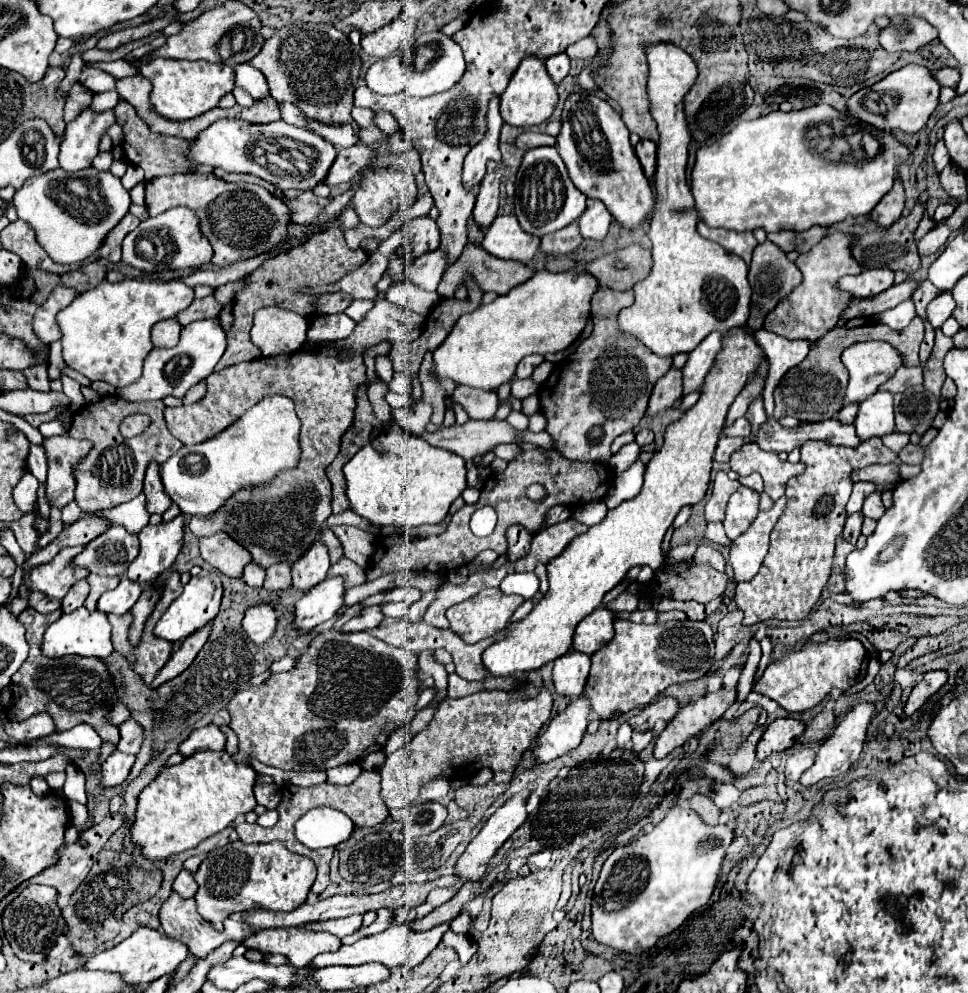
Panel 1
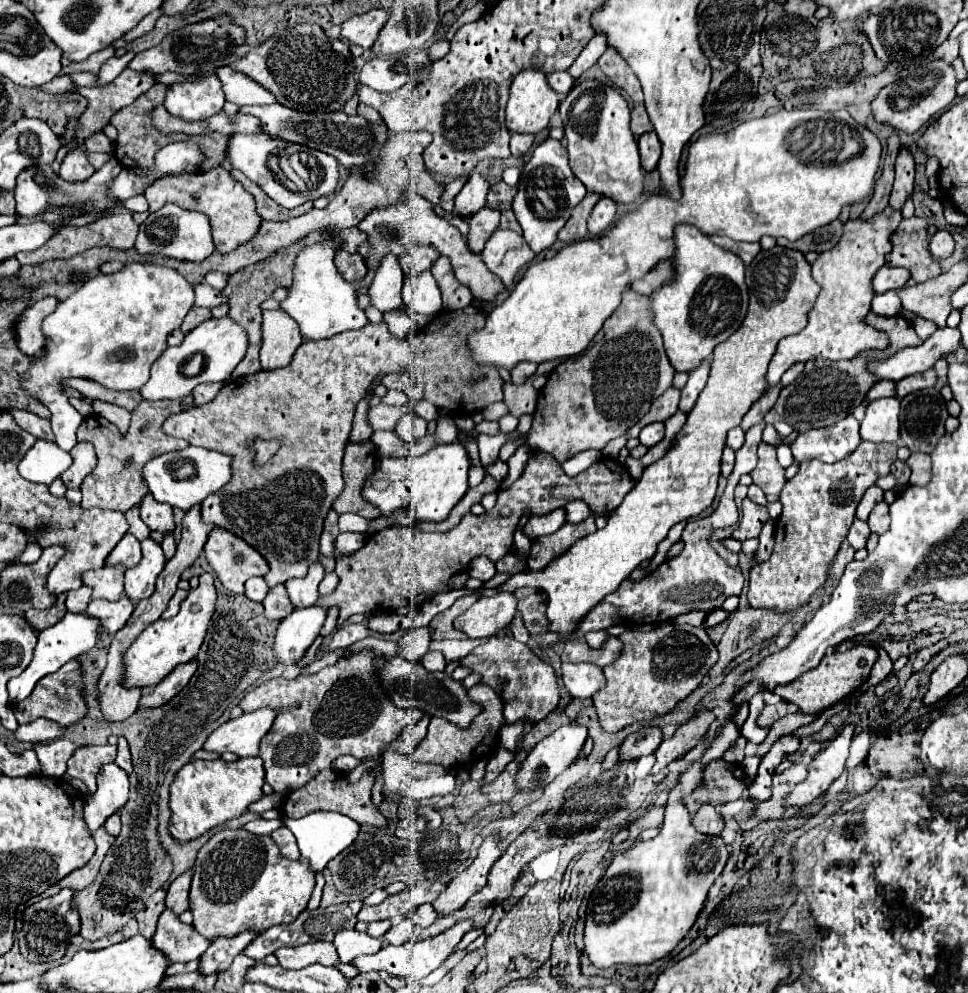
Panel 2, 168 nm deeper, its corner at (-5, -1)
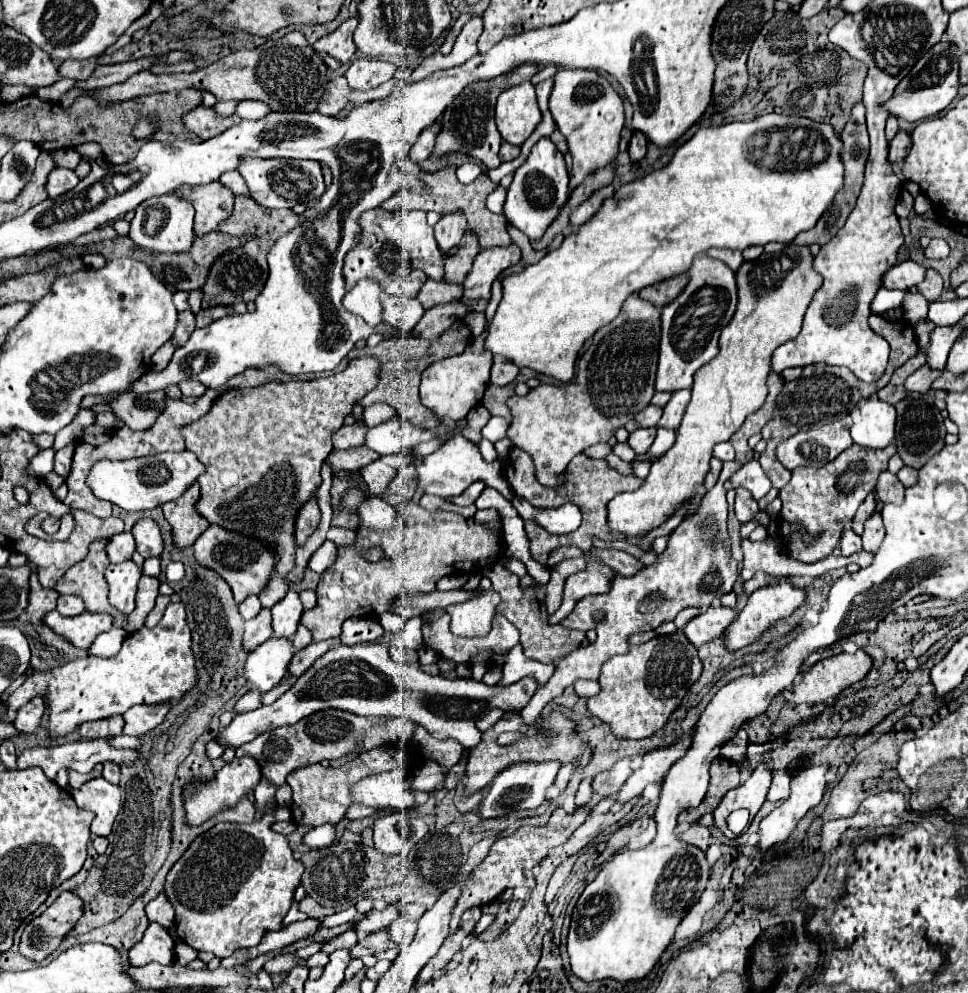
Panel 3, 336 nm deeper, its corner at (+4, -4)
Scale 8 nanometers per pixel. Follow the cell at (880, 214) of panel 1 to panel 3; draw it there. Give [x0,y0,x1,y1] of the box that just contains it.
[890,132,912,162]

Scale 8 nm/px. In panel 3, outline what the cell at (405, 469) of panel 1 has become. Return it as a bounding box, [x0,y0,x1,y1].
[418,434,514,500]

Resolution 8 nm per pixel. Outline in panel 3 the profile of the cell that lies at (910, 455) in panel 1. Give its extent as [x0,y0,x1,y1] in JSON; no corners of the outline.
[876,470,904,504]

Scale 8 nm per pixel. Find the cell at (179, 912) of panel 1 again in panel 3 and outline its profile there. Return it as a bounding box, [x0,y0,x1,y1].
[128,924,174,966]

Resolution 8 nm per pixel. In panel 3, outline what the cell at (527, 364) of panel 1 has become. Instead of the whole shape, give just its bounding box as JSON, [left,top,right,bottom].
[490,356,518,386]

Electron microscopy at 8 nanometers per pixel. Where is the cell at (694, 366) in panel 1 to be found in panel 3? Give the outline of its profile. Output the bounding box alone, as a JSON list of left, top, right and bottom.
[658,390,690,430]

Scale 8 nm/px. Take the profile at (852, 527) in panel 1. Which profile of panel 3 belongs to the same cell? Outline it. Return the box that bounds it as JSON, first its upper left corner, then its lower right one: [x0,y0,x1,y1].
[840,528,862,556]

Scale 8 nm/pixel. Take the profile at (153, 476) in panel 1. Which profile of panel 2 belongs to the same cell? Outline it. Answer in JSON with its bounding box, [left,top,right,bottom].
[141,493,175,533]

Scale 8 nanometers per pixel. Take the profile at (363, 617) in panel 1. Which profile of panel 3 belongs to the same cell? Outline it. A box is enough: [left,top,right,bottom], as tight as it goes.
[288,640,338,678]

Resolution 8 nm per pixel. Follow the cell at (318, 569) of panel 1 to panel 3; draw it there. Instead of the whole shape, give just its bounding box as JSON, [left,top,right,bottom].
[272,590,302,638]

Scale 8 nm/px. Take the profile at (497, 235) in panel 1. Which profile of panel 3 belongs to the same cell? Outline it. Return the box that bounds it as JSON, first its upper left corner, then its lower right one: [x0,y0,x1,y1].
[462,244,520,300]

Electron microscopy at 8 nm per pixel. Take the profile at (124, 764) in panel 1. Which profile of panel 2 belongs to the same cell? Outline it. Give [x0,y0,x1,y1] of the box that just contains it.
[85,763,129,833]

